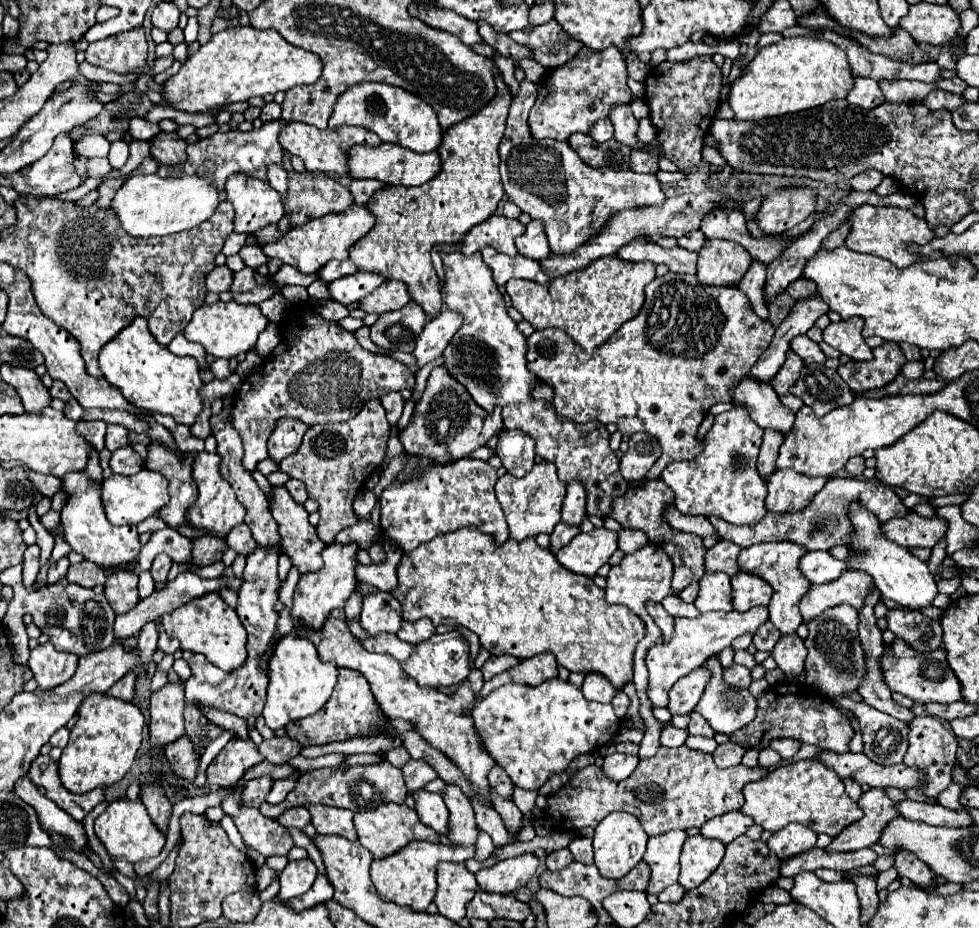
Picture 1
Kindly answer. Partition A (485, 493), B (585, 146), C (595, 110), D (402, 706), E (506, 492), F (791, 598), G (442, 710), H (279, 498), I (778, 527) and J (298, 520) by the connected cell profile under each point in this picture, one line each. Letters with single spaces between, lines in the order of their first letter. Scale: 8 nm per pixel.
A
B
C
D G
E
F
H J
I

